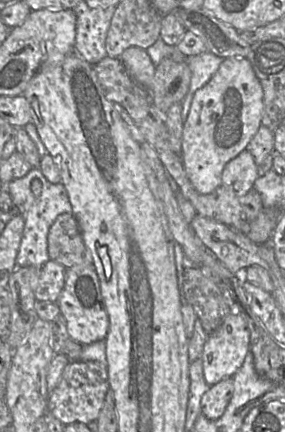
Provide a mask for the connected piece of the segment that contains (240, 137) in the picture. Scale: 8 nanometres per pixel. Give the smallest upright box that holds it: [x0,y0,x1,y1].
[181,58,264,194]

